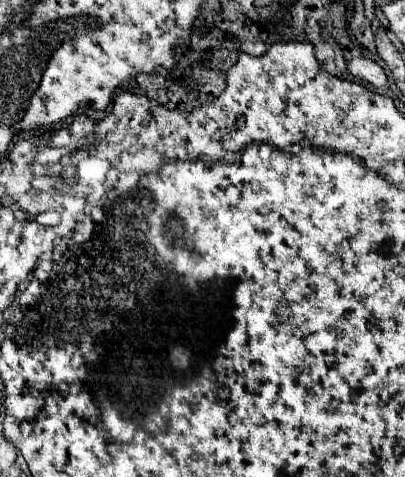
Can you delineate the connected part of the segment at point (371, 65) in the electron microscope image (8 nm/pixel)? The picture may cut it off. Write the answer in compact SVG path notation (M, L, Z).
M354 58L348 62L348 72L360 80L366 80L368 84L378 84L378 82L386 82L386 74L384 70L368 58Z

